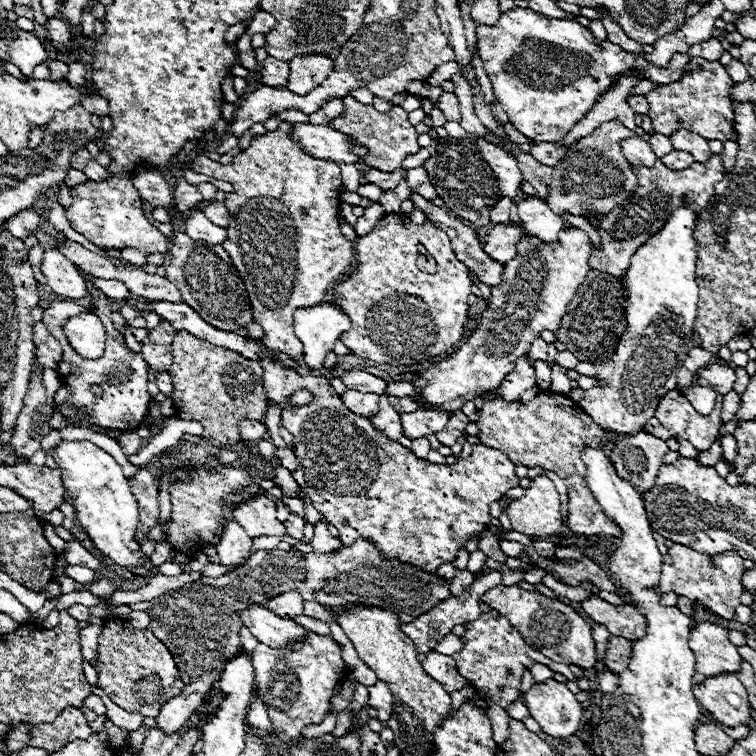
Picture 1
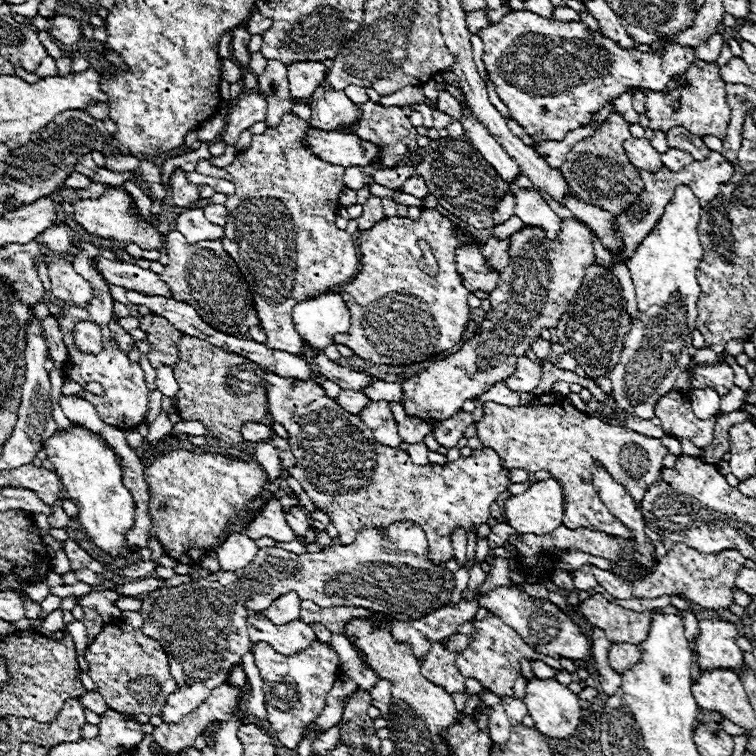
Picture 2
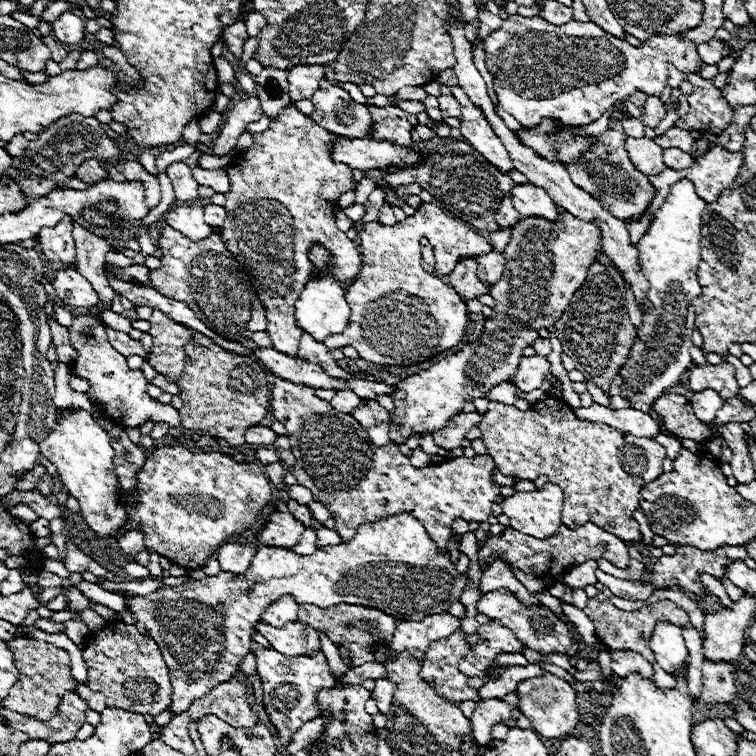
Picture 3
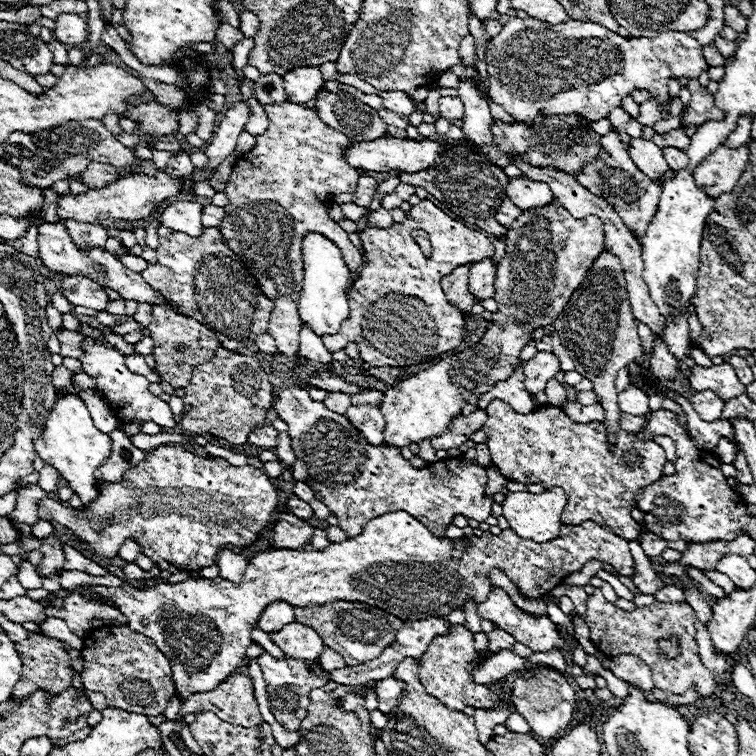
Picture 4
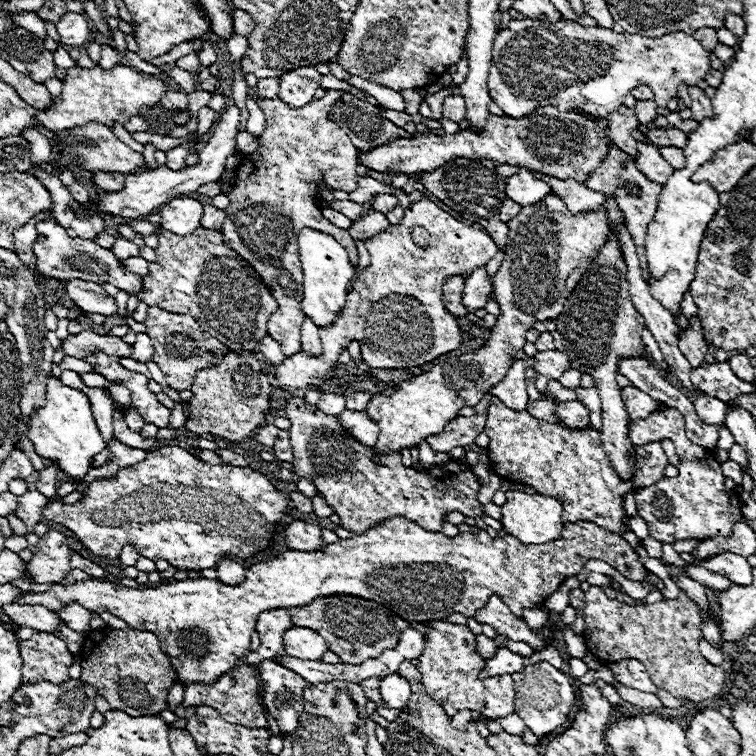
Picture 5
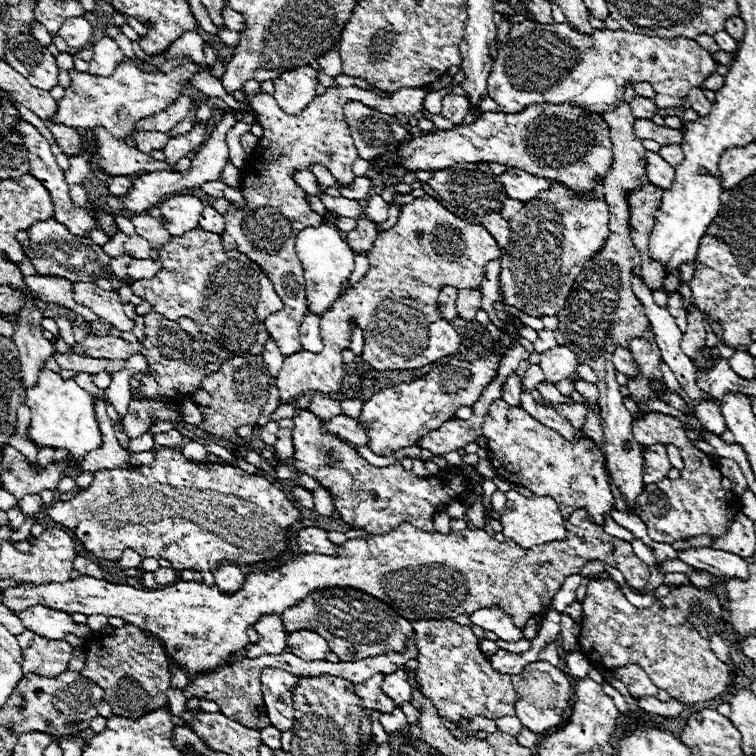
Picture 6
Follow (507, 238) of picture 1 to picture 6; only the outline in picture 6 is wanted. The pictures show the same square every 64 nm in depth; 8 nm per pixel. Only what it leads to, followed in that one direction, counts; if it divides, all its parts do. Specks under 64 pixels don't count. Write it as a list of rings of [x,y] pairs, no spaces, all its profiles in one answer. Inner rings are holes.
[[[472,288],[472,290],[460,290],[458,292],[458,300],[456,300],[456,308],[460,318],[464,320],[472,320],[476,316],[476,312],[482,306],[482,292],[480,288]]]

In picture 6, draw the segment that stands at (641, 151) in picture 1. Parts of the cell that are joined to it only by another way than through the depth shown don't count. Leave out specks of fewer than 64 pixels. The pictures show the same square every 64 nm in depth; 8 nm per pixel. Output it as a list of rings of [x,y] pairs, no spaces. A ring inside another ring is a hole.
[[[646,150],[646,176],[652,184],[664,188],[670,188],[672,180],[674,180],[674,168],[658,156],[658,152]]]

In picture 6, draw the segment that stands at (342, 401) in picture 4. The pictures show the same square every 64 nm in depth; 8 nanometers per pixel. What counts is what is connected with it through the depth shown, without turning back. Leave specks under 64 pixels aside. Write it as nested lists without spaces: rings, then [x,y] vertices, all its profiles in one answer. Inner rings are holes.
[[[316,392],[314,394],[314,400],[312,404],[308,406],[308,410],[312,410],[316,416],[324,418],[324,420],[330,420],[332,416],[338,416],[342,414],[342,408],[340,408],[340,400],[328,396],[328,394],[322,394],[322,392]]]

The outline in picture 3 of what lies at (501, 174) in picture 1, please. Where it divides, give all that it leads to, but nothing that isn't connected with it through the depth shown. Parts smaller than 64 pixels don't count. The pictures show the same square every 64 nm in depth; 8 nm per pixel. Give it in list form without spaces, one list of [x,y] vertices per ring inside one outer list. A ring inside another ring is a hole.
[[[460,86],[450,88],[452,96],[456,96],[458,104],[462,106],[462,118],[460,118],[460,132],[468,144],[472,144],[474,150],[478,150],[492,166],[496,166],[502,174],[508,174],[514,164],[502,146],[500,138],[492,132],[488,120],[484,120],[482,112],[470,102],[470,98],[464,94]]]

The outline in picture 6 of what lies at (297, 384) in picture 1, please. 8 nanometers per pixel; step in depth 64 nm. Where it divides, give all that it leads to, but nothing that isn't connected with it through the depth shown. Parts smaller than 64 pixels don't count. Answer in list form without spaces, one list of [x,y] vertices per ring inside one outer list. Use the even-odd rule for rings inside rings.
[[[300,408],[292,416],[292,442],[294,442],[294,466],[300,474],[312,476],[322,488],[332,494],[334,508],[350,528],[362,528],[366,532],[388,532],[396,524],[408,520],[416,528],[434,532],[434,514],[452,502],[462,502],[472,496],[470,478],[460,468],[444,468],[434,476],[420,478],[412,470],[404,470],[400,462],[390,468],[376,468],[368,464],[350,442],[322,430],[324,420],[314,412]]]

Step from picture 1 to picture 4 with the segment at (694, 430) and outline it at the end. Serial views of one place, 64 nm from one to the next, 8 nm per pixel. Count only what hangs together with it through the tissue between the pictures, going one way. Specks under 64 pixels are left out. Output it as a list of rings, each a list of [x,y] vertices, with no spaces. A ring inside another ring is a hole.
[[[664,398],[662,400],[662,410],[668,410],[668,412],[674,412],[676,418],[678,418],[678,424],[688,432],[688,422],[686,422],[686,414],[682,410],[682,406],[674,400],[674,398]]]

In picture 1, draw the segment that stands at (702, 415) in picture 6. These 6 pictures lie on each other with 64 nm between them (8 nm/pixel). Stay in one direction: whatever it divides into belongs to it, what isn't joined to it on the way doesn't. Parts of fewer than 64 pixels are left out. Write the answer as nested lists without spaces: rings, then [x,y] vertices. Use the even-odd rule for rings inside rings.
[[[692,384],[690,388],[680,388],[684,396],[694,404],[696,412],[700,414],[710,414],[716,402],[716,392],[712,388],[700,388],[698,384]]]

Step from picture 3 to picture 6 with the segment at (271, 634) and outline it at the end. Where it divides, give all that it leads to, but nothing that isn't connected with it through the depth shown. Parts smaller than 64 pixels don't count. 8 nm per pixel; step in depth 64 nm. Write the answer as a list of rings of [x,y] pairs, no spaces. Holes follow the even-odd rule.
[[[298,630],[290,632],[286,638],[286,646],[294,656],[300,656],[302,660],[324,660],[330,652],[328,642],[310,630]]]

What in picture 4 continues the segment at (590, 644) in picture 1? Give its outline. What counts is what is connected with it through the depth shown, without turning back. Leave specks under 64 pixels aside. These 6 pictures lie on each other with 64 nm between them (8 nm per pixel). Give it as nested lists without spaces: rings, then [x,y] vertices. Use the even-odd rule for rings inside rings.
[[[496,588],[488,594],[488,598],[484,602],[478,604],[478,616],[484,620],[494,622],[498,628],[504,628],[506,632],[512,632],[512,636],[516,636],[516,642],[526,644],[528,648],[532,648],[534,652],[548,652],[548,650],[560,650],[566,646],[566,638],[560,632],[560,628],[548,618],[548,616],[534,616],[528,612],[522,612],[512,598],[502,590]]]

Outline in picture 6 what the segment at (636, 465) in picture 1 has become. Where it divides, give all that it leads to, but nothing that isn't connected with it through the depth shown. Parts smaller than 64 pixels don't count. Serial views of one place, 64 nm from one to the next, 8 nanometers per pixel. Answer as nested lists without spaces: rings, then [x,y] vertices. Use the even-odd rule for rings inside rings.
[[[504,400],[492,402],[482,424],[482,434],[488,438],[486,452],[496,476],[528,488],[536,496],[552,496],[556,504],[560,504],[560,512],[566,520],[576,510],[588,512],[596,524],[602,524],[606,514],[610,516],[614,508],[610,476],[606,472],[604,454],[594,440],[580,438],[578,442],[570,442],[556,430],[542,426],[526,410],[508,406]],[[652,444],[642,450],[644,458],[644,472],[642,472],[642,482],[644,484],[654,484],[666,478],[666,472],[672,468],[668,462],[668,454],[662,444]]]

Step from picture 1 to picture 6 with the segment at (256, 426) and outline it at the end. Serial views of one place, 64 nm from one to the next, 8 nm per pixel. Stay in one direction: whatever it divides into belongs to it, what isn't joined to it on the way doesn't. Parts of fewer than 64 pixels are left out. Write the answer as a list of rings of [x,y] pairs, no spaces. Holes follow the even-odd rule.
[[[270,420],[270,422],[266,422],[262,428],[260,428],[260,440],[264,442],[264,444],[268,444],[268,446],[274,446],[276,444],[276,434],[278,434],[278,424],[274,422],[274,420]]]

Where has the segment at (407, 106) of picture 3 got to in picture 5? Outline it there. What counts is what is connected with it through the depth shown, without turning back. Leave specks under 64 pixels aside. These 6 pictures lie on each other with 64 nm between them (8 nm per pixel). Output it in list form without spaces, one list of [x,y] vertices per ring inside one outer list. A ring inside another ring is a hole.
[[[351,76],[350,80],[348,80],[348,84],[360,88],[360,90],[366,90],[368,94],[374,96],[374,98],[382,103],[386,109],[405,112],[405,103],[400,92],[378,86],[367,80],[362,80],[362,78],[358,76]]]

